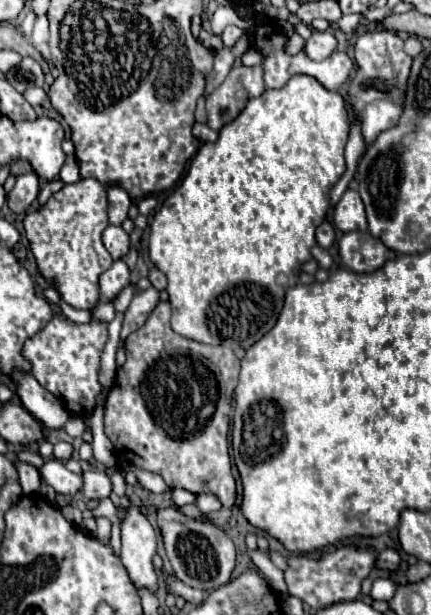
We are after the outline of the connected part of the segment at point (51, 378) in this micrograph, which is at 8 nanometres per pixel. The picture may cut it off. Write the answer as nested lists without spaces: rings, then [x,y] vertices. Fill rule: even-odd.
[[[56,311],[54,317],[36,335],[26,339],[22,357],[32,365],[32,375],[38,379],[38,383],[46,387],[54,397],[62,399],[70,415],[86,419],[96,407],[96,397],[102,393],[98,373],[106,339],[108,323],[98,321],[94,315],[88,323],[80,325]]]

